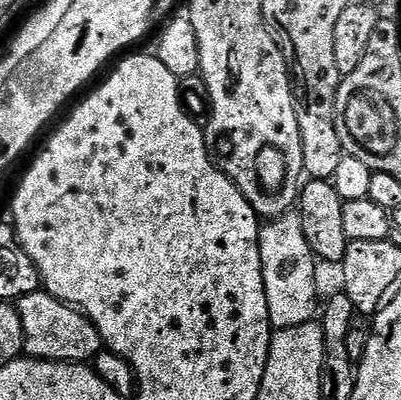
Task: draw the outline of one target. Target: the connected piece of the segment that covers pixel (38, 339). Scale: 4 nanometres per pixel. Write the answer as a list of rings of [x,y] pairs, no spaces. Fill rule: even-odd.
[[[42,289],[18,299],[17,310],[23,330],[23,350],[30,358],[90,364],[95,354],[104,350],[103,338],[79,308],[54,299]]]

